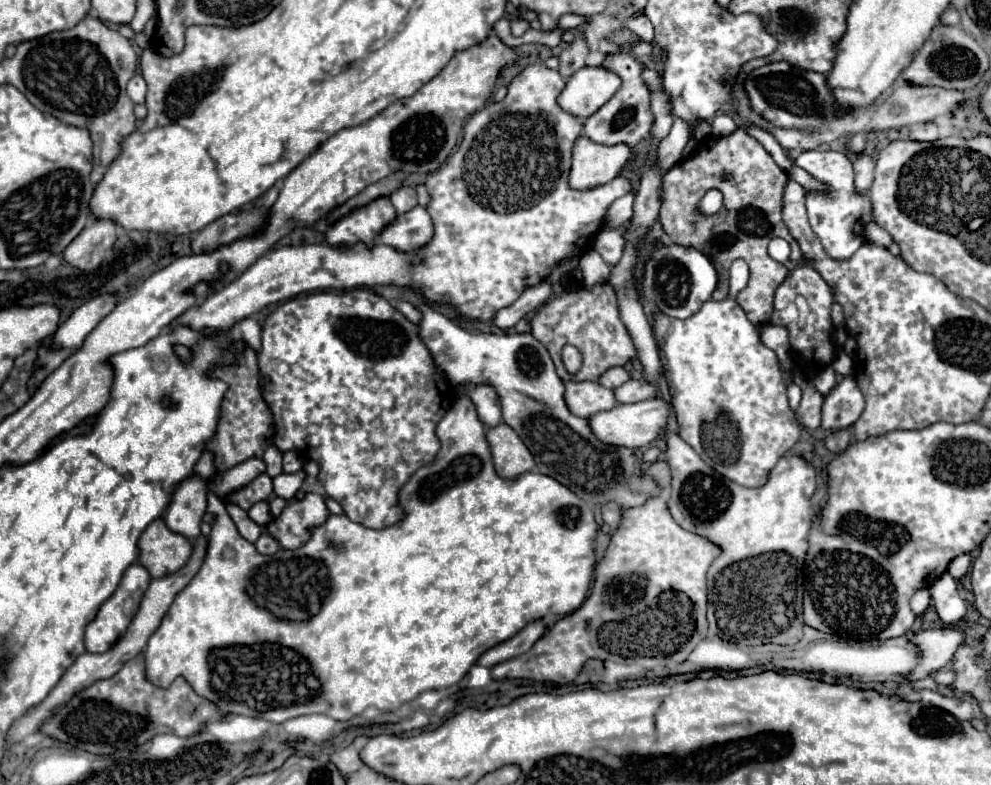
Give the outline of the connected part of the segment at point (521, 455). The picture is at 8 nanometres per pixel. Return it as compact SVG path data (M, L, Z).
M500 423L494 429L488 429L486 439L492 449L494 469L498 477L514 479L536 469L530 451L506 423Z

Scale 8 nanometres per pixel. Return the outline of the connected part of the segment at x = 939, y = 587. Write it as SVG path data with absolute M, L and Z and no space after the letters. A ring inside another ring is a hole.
M942 573L940 579L936 579L930 585L930 595L934 599L936 613L938 613L938 617L942 619L944 625L956 625L964 619L966 603L958 595L956 581L948 573Z

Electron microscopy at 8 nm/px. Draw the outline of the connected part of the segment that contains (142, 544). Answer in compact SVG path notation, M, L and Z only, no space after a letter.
M154 519L138 539L140 563L152 577L164 577L178 571L192 553L188 537L174 533L166 527L164 519Z

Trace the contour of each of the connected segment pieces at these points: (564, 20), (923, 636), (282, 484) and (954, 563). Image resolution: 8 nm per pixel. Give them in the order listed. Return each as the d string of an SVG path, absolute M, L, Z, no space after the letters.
M566 14L559 19L556 28L560 28L564 31L569 29L576 29L576 27L580 27L580 25L582 25L582 23L586 23L586 21L588 21L588 19L580 17L580 15Z
M952 627L922 629L918 633L908 633L908 637L916 645L918 657L920 657L920 663L910 673L906 673L906 679L910 679L910 681L924 679L924 677L936 673L938 669L946 667L952 661L958 645L962 645L966 641L964 633L958 629L952 629Z
M298 471L298 473L292 473L292 475L282 473L282 475L274 477L272 479L272 483L274 483L274 495L290 501L296 495L296 491L302 487L304 479L306 479L304 471Z
M962 553L962 555L958 555L958 557L954 557L954 559L950 561L950 565L948 565L946 571L948 571L954 579L960 579L960 577L966 575L968 567L970 567L970 553Z

